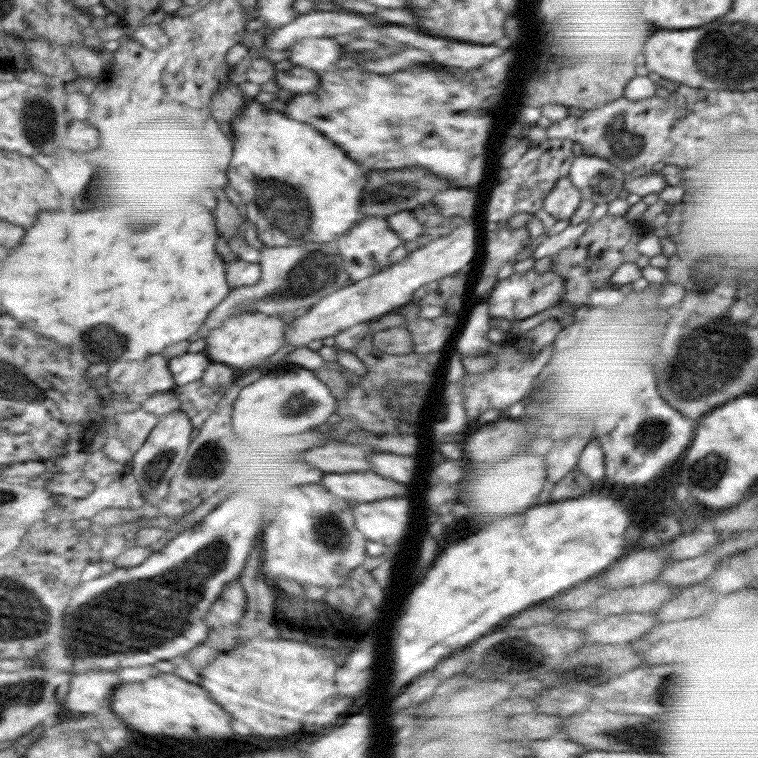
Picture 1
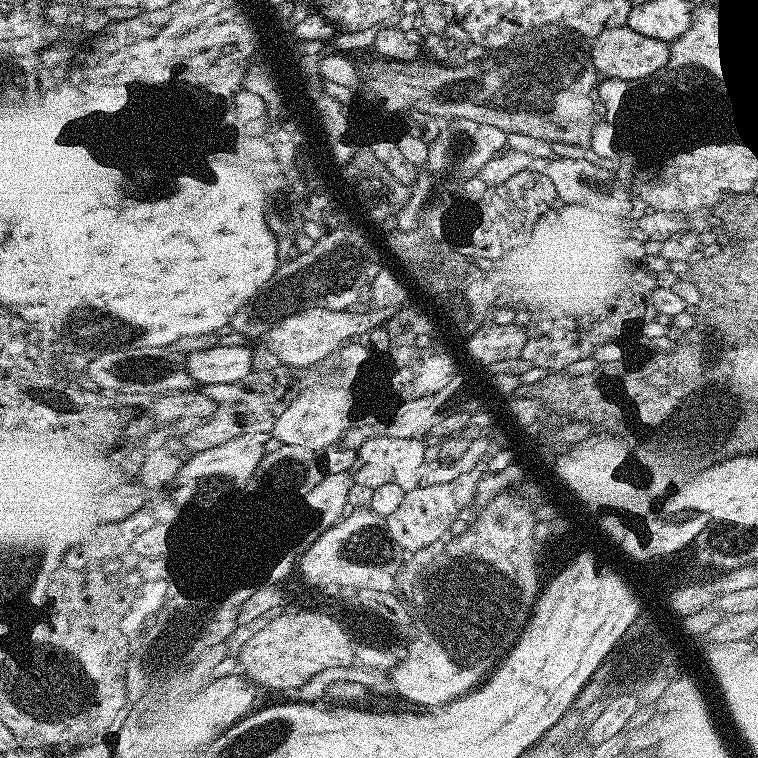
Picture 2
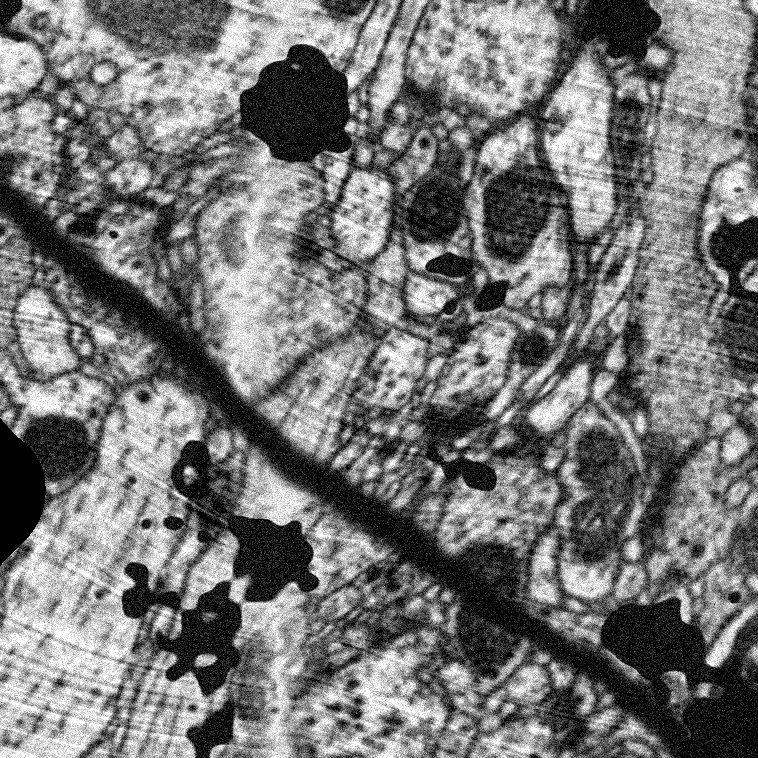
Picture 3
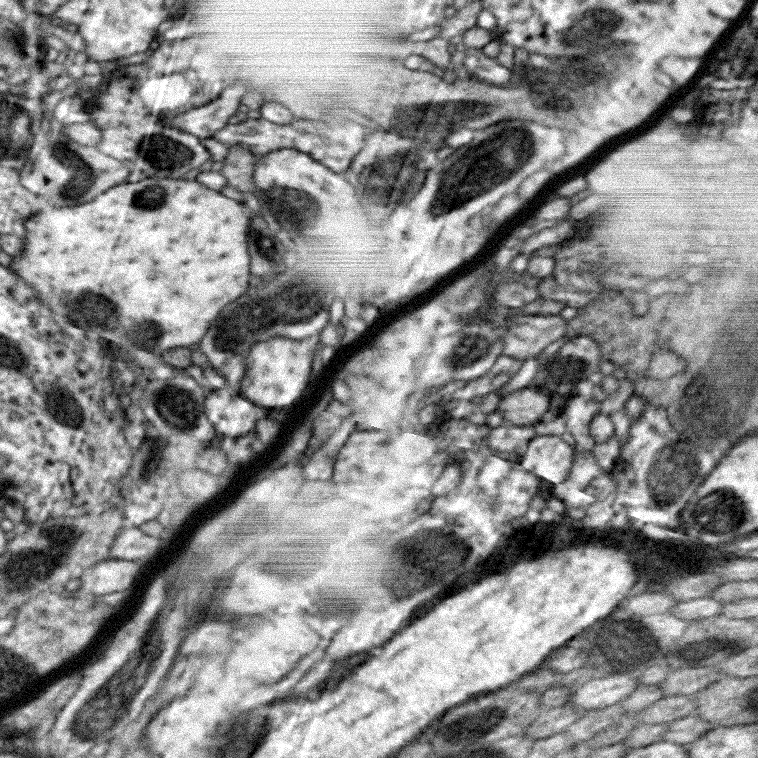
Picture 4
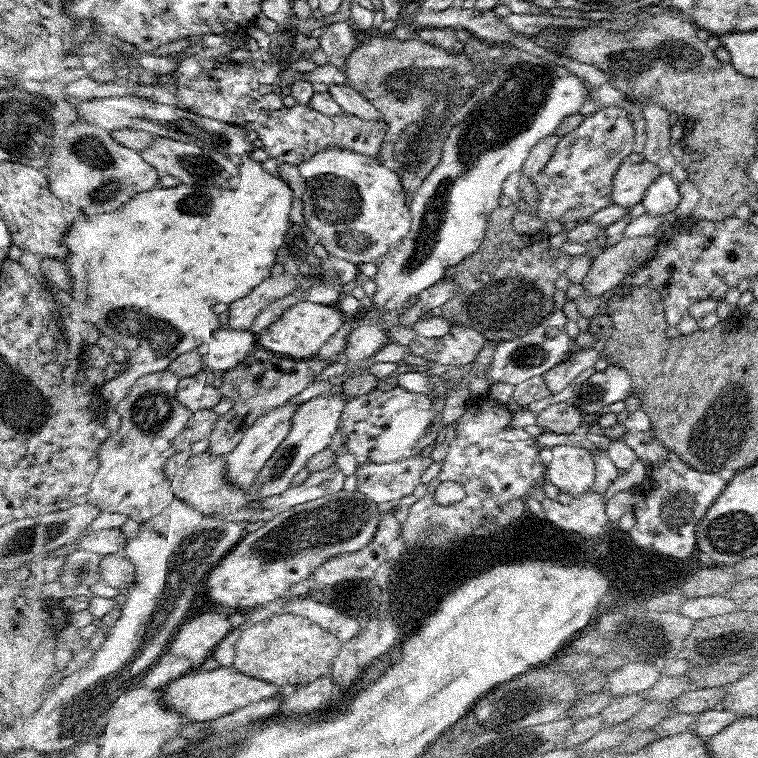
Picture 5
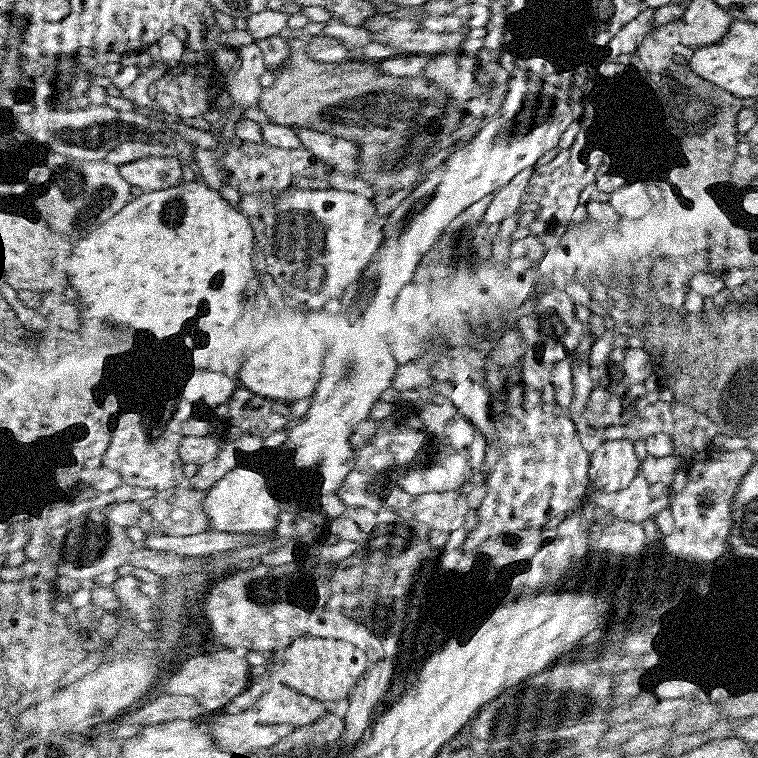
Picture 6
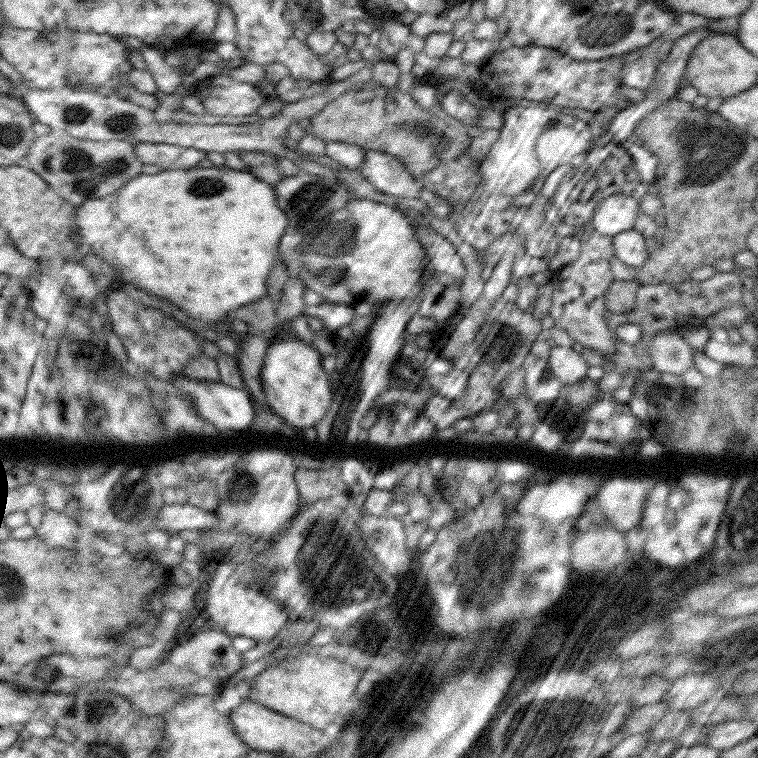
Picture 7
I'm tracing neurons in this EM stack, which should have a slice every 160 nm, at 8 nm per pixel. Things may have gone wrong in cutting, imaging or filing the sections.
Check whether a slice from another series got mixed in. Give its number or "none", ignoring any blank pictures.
3

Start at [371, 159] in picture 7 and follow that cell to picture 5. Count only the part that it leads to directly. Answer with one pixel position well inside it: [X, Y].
[350, 100]

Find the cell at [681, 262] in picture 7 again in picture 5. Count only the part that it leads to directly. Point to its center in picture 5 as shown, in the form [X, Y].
[656, 54]

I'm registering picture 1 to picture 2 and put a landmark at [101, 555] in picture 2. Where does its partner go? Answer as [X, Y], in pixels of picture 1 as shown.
[75, 523]

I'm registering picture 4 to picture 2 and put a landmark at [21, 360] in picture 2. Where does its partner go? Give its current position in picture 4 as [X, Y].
[73, 375]

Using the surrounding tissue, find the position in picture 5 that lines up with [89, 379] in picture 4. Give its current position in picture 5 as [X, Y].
[59, 391]

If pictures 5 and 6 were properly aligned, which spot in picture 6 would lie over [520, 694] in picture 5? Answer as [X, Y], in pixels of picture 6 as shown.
[507, 707]

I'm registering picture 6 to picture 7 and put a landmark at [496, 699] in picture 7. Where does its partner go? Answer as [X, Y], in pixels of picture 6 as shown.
[505, 677]

